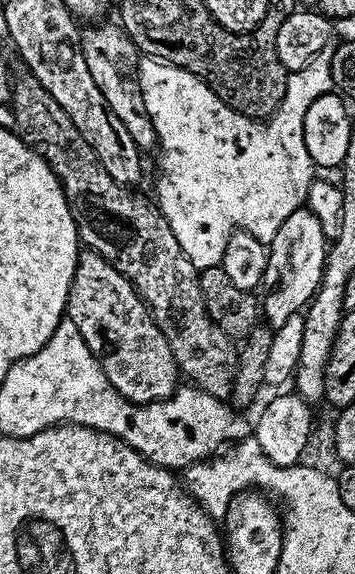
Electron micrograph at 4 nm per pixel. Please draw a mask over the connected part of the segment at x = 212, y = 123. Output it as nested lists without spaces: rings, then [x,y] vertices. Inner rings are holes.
[[[327,46],[319,53],[315,53],[315,57],[311,57],[311,61],[307,65],[303,65],[303,69],[288,72],[289,80],[285,86],[283,101],[277,106],[277,110],[264,121],[251,119],[248,115],[228,107],[202,79],[195,77],[195,73],[187,73],[187,69],[176,67],[170,63],[163,63],[157,57],[145,57],[140,60],[137,69],[139,85],[143,93],[147,113],[151,113],[151,121],[155,125],[157,147],[159,152],[161,151],[161,176],[157,179],[155,202],[161,208],[163,217],[171,225],[171,233],[175,233],[175,241],[179,241],[183,253],[187,253],[191,265],[195,265],[199,269],[218,266],[225,252],[227,241],[233,236],[234,231],[238,229],[251,233],[251,237],[255,237],[261,243],[266,245],[272,243],[275,233],[279,233],[279,225],[283,225],[283,221],[287,221],[287,217],[291,217],[291,213],[299,210],[308,200],[309,186],[313,184],[315,178],[315,166],[304,141],[304,117],[307,114],[307,109],[311,108],[311,103],[316,98],[323,97],[324,94],[334,90],[334,85],[331,81],[331,65],[329,64],[332,53],[333,47]]]

